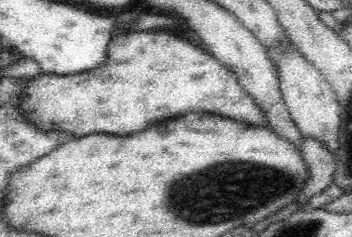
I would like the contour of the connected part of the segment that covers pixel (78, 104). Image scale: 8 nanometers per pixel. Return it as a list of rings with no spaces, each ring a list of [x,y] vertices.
[[[160,29],[119,32],[109,42],[107,60],[99,68],[69,76],[41,73],[27,79],[28,83],[19,93],[17,102],[19,109],[25,113],[25,119],[44,131],[65,131],[71,137],[103,132],[125,136],[137,130],[145,130],[147,126],[153,126],[159,120],[181,116],[193,110],[221,112],[221,116],[233,120],[249,122],[255,126],[267,126],[267,117],[263,109],[257,106],[253,97],[245,93],[231,69],[189,40]]]

